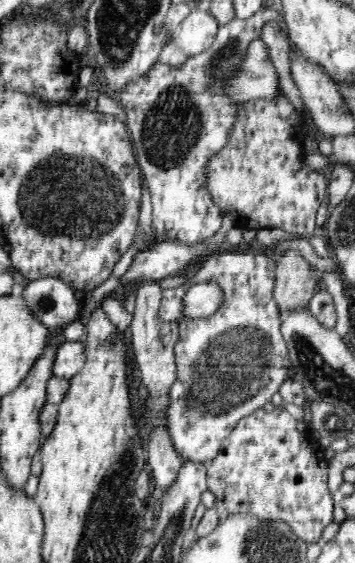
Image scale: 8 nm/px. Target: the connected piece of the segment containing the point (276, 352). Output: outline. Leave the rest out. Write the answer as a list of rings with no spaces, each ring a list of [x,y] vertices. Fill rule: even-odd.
[[[213,254],[204,261],[204,267],[183,285],[175,289],[163,289],[163,298],[159,317],[166,322],[178,321],[179,337],[175,343],[176,380],[168,388],[168,406],[163,415],[155,415],[161,421],[163,431],[168,432],[169,439],[176,449],[176,455],[184,464],[195,461],[197,464],[208,464],[217,457],[223,441],[237,423],[248,414],[255,413],[271,400],[281,384],[291,374],[291,363],[288,349],[280,327],[283,316],[273,298],[275,289],[276,260],[263,255],[253,254]],[[209,279],[223,279],[224,301],[220,309],[209,318],[182,318],[183,297],[190,287]]]

